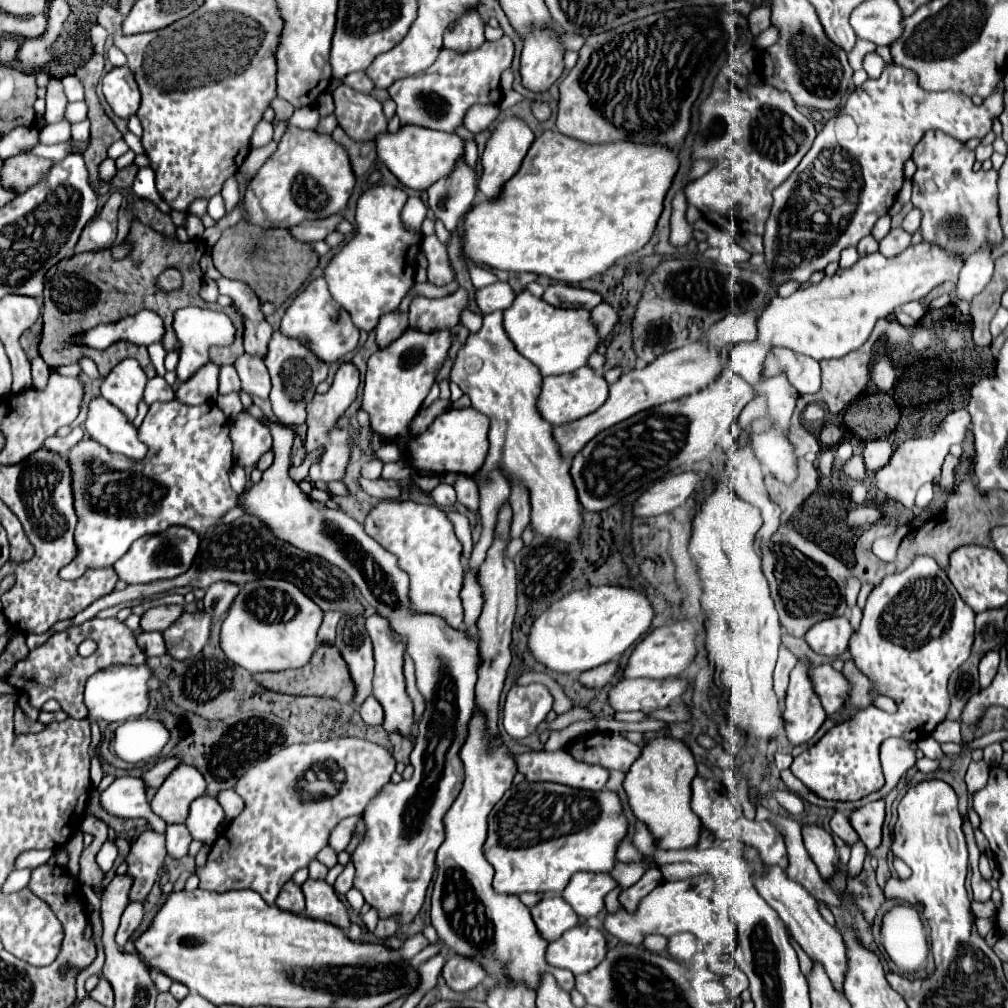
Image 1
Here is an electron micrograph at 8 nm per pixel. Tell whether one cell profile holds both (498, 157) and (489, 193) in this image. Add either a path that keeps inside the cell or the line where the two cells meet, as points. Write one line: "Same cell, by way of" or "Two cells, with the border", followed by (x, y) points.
Same cell, by way of (497, 171)

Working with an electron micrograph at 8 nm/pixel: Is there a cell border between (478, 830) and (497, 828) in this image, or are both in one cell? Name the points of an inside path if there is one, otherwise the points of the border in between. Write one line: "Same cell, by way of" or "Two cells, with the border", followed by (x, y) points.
Two cells, with the border (513, 785), (492, 808), (488, 816), (488, 839), (485, 839), (484, 854), (495, 870), (492, 882), (493, 889), (500, 894), (519, 895)

